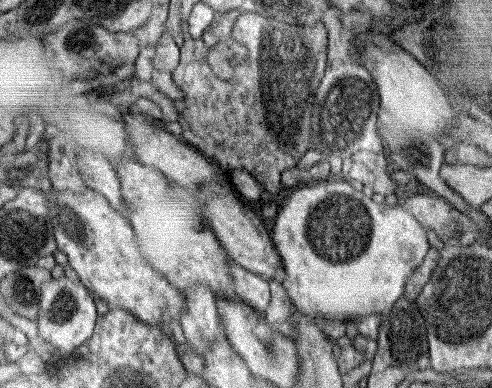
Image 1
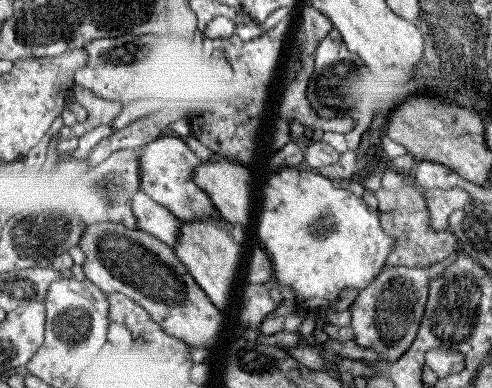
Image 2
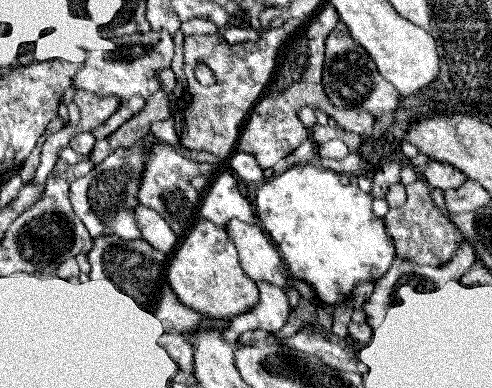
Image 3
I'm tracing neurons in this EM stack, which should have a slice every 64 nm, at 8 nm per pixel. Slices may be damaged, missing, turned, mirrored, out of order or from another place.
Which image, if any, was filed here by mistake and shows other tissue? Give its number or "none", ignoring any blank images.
none

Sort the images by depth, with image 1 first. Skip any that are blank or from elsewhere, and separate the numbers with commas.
1, 2, 3

